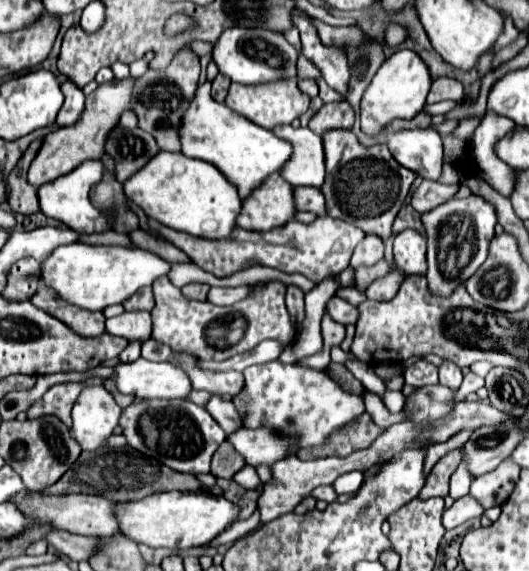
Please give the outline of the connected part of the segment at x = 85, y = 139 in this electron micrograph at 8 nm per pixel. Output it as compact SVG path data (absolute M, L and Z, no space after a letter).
M129 76L125 80L119 80L117 84L113 84L113 82L101 84L93 94L87 96L85 110L81 112L81 118L73 126L63 126L55 132L47 134L43 138L43 144L41 144L35 160L31 162L29 182L33 186L41 186L41 184L51 182L59 176L69 174L71 170L75 170L77 166L81 166L87 160L101 160L101 156L105 154L103 142L107 138L107 132L119 122L121 112L131 106L131 86L133 86L133 82L135 80Z

